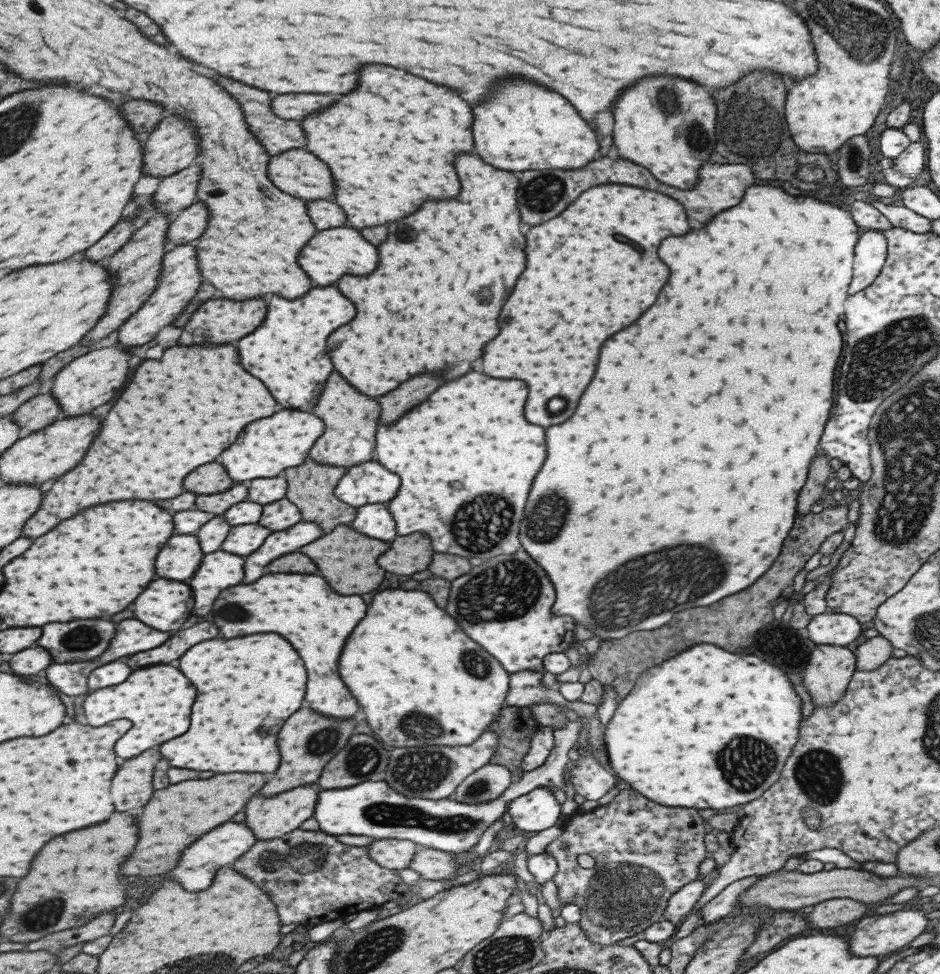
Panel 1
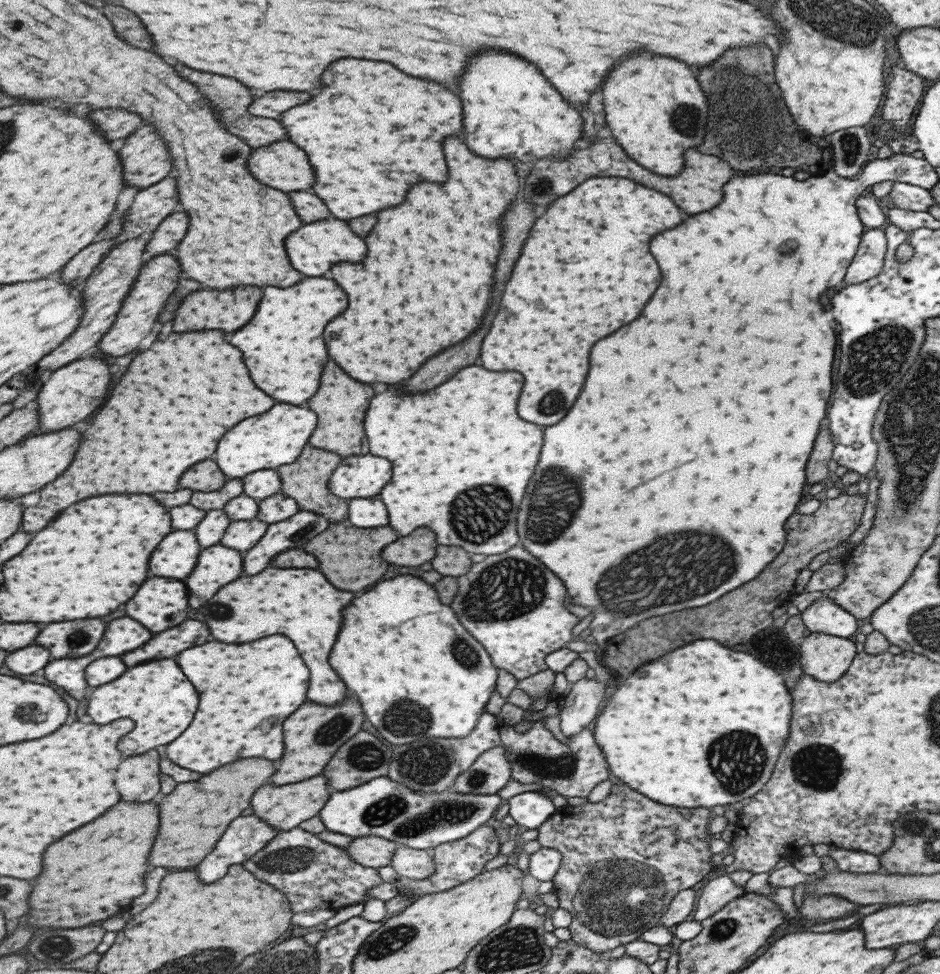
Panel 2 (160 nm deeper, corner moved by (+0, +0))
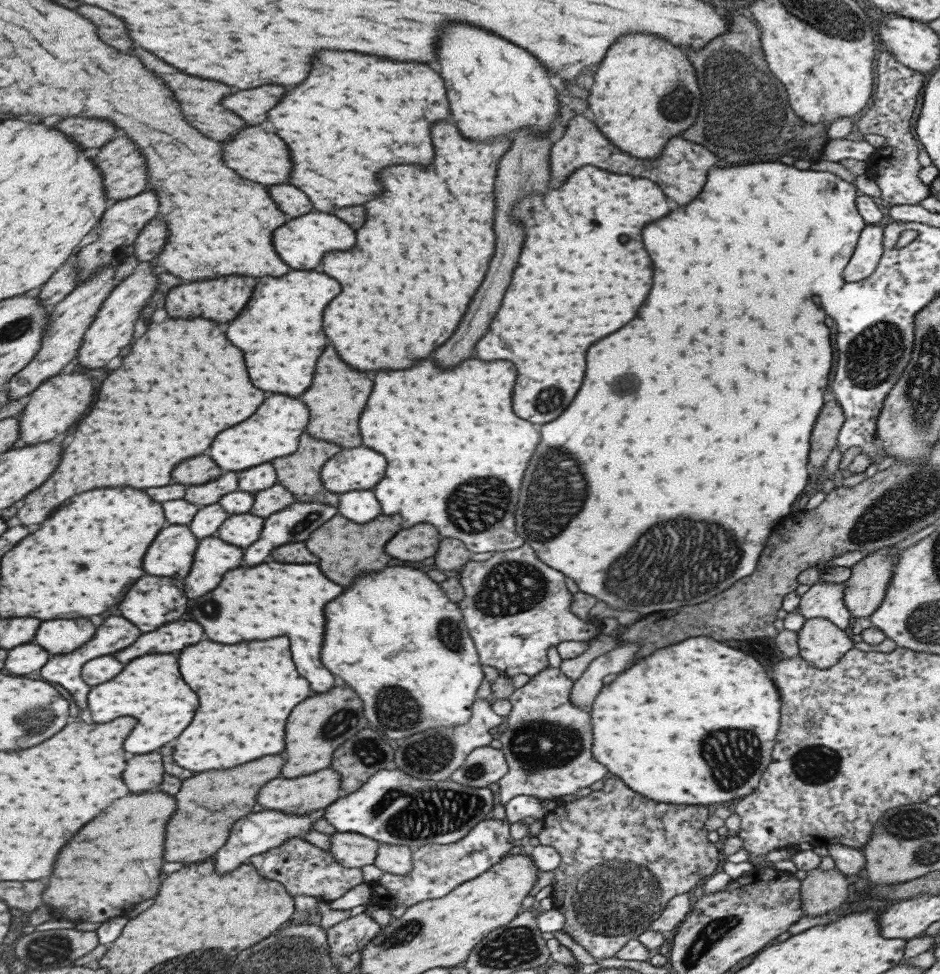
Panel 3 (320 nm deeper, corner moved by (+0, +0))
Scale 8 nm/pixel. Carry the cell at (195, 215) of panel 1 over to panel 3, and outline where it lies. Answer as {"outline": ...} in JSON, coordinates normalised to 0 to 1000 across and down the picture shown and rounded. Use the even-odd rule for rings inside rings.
{"outline":[[[163,224],[148,236],[146,244],[140,248],[141,263],[146,268],[161,267],[171,259],[180,239],[178,232],[170,224]]]}

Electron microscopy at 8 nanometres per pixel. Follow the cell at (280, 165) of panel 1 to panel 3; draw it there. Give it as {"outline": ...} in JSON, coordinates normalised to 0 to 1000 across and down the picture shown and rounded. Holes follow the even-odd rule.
{"outline":[[[265,129],[234,147],[236,148],[236,167],[254,182],[282,191],[305,187],[305,179],[310,172],[307,158],[305,158],[305,152],[301,152],[303,148],[293,138],[280,136],[276,129]]]}

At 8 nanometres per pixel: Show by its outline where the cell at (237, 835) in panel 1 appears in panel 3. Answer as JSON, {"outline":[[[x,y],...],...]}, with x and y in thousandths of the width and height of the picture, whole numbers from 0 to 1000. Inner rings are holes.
{"outline":[[[341,831],[316,838],[313,836],[305,838],[302,834],[291,832],[280,832],[280,834],[263,836],[261,840],[252,842],[248,846],[239,869],[235,869],[229,875],[229,879],[227,879],[229,881],[229,891],[231,891],[231,895],[244,895],[244,893],[252,891],[261,881],[284,875],[289,871],[295,871],[306,860],[314,860],[315,858],[320,858],[321,855],[329,854],[335,842],[339,842],[343,839],[345,839],[345,832]]]}

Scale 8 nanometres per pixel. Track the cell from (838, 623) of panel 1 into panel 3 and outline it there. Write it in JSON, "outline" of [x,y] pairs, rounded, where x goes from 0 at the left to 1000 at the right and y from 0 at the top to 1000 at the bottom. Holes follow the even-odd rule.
{"outline":[[[865,599],[851,612],[847,626],[856,636],[879,634],[898,647],[903,639],[903,627],[897,618],[897,599]]]}

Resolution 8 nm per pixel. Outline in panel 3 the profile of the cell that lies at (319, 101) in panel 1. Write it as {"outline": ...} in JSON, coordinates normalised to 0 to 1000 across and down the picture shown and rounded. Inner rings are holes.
{"outline":[[[288,86],[269,92],[254,92],[250,97],[235,101],[235,109],[248,113],[250,117],[254,117],[259,125],[269,129],[282,123],[282,115],[295,105],[295,101],[299,101],[301,92],[303,92],[301,88],[288,88]]]}

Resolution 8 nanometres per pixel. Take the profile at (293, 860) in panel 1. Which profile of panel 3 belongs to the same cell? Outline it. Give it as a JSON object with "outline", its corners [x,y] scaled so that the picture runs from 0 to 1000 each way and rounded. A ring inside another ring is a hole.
{"outline":[[[320,858],[306,860],[299,869],[265,881],[265,887],[276,897],[286,899],[286,903],[301,908],[310,922],[318,918],[333,920],[341,930],[347,930],[349,926],[385,906],[383,891],[367,891],[359,887],[348,873],[324,864]]]}

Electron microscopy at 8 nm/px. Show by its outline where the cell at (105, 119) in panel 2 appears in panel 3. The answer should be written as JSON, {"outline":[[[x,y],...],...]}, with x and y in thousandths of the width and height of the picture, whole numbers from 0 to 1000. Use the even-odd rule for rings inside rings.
{"outline":[[[69,121],[63,127],[56,127],[56,131],[65,133],[69,140],[82,146],[86,152],[105,152],[107,148],[127,140],[129,133],[124,133],[113,123],[95,123],[95,121]]]}

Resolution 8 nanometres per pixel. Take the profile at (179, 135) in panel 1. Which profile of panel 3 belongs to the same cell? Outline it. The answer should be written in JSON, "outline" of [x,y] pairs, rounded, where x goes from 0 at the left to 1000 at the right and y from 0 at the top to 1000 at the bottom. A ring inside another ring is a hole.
{"outline":[[[134,139],[122,140],[114,145],[114,152],[107,150],[97,162],[110,183],[110,195],[114,204],[132,205],[152,197],[156,189],[153,162]]]}

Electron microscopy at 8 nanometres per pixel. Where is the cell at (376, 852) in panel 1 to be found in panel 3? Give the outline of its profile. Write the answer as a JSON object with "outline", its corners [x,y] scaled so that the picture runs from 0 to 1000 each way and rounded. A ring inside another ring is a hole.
{"outline":[[[357,854],[350,859],[349,876],[367,891],[384,891],[397,887],[401,870],[400,862],[377,854]]]}

